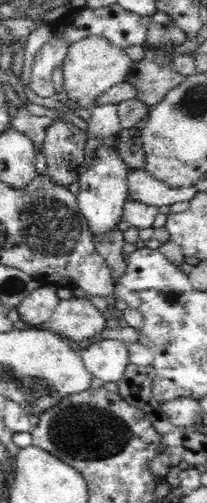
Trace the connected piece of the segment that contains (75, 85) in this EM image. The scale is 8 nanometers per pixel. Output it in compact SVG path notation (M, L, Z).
M86 37L70 45L62 66L64 88L68 101L78 108L90 109L97 105L98 99L114 85L124 82L132 70L133 61L124 48L120 48L103 37Z

